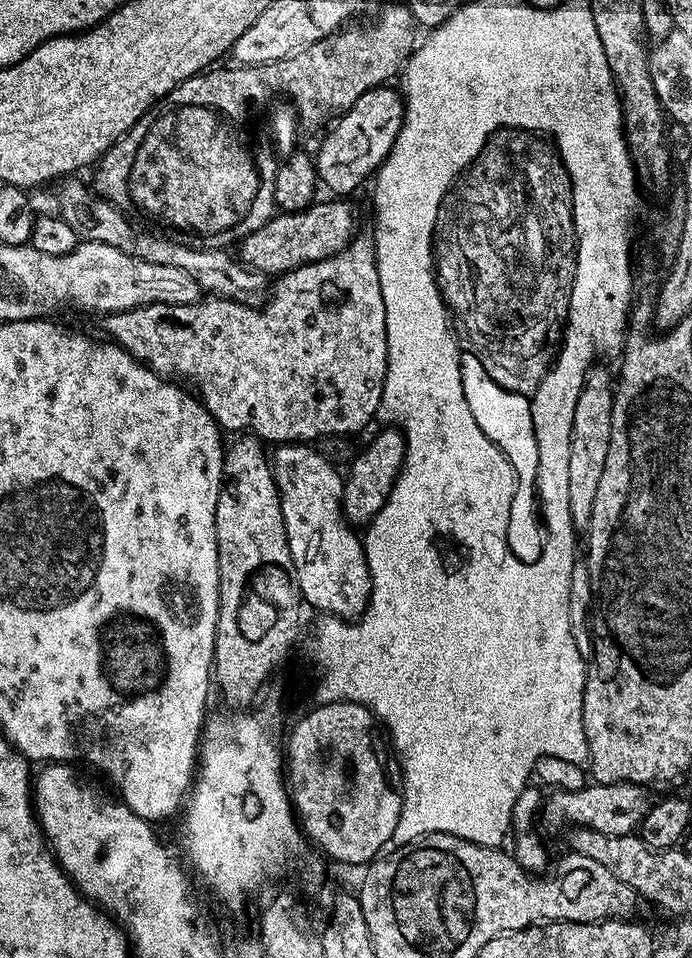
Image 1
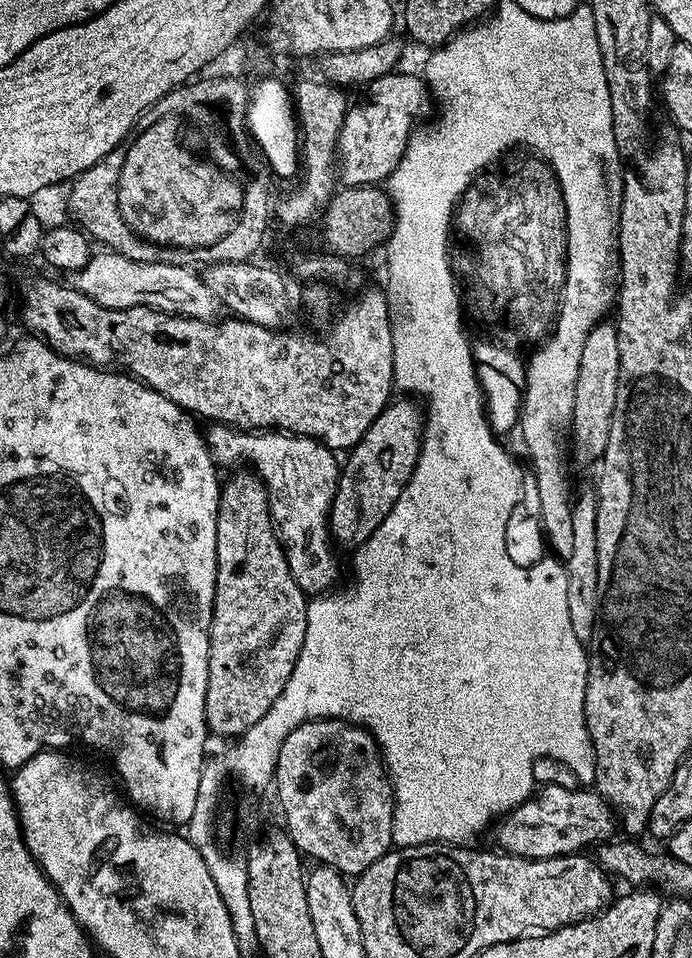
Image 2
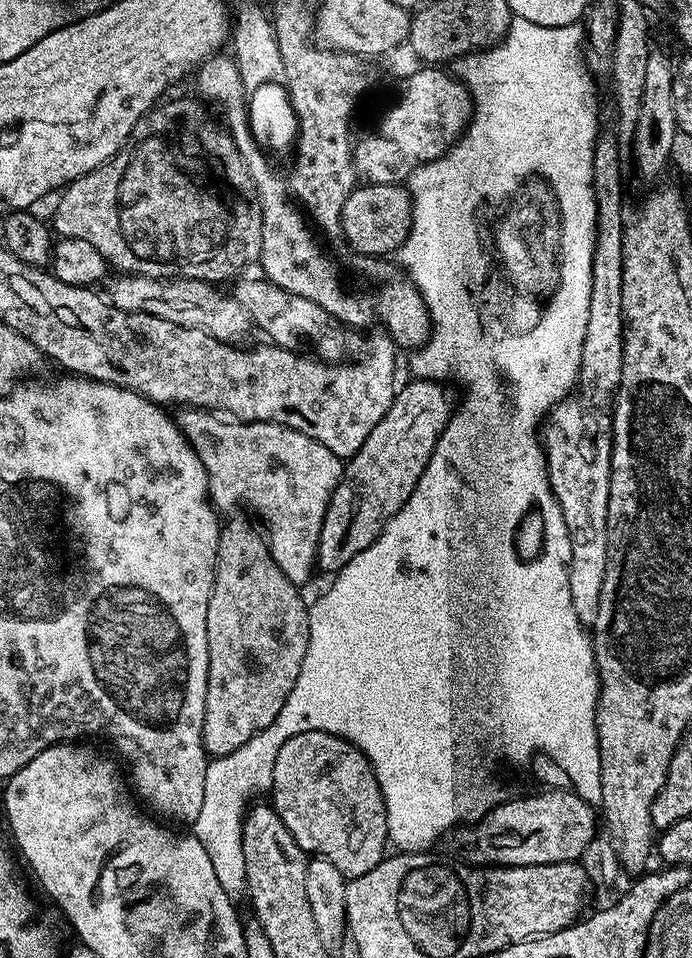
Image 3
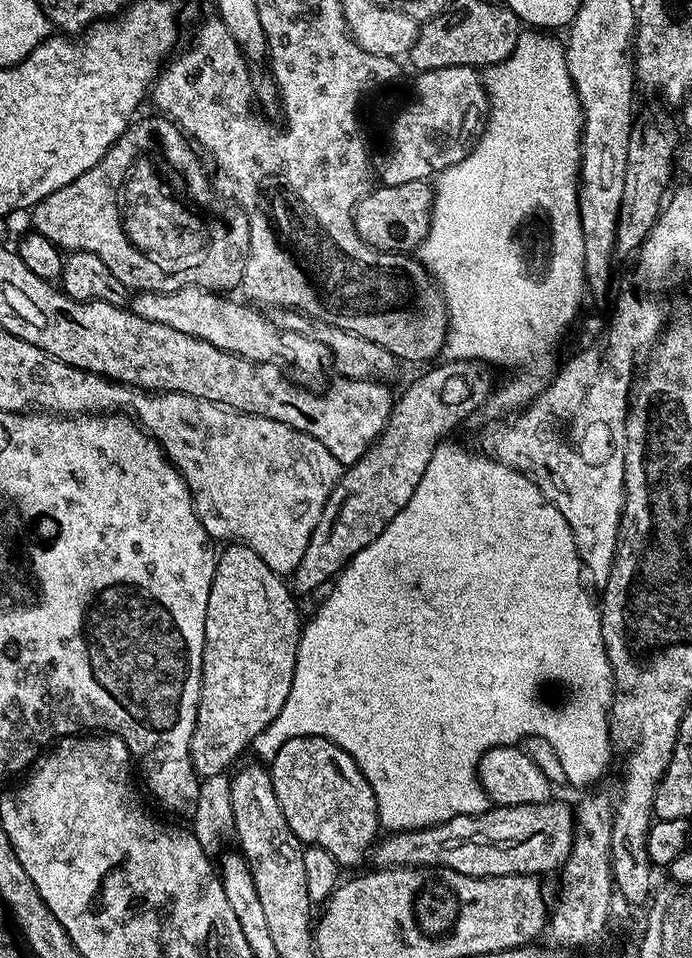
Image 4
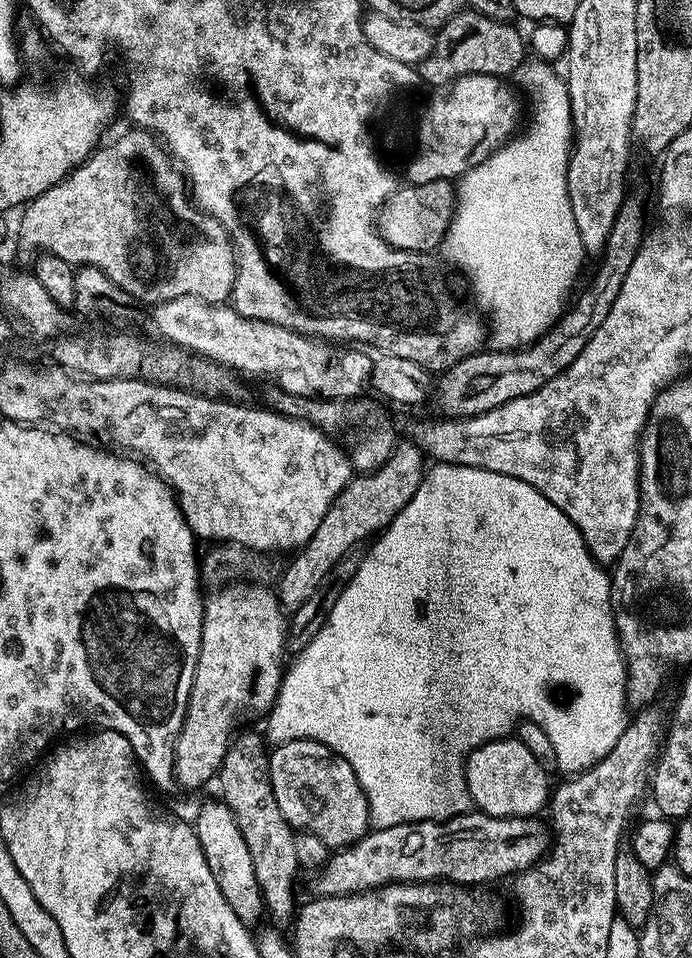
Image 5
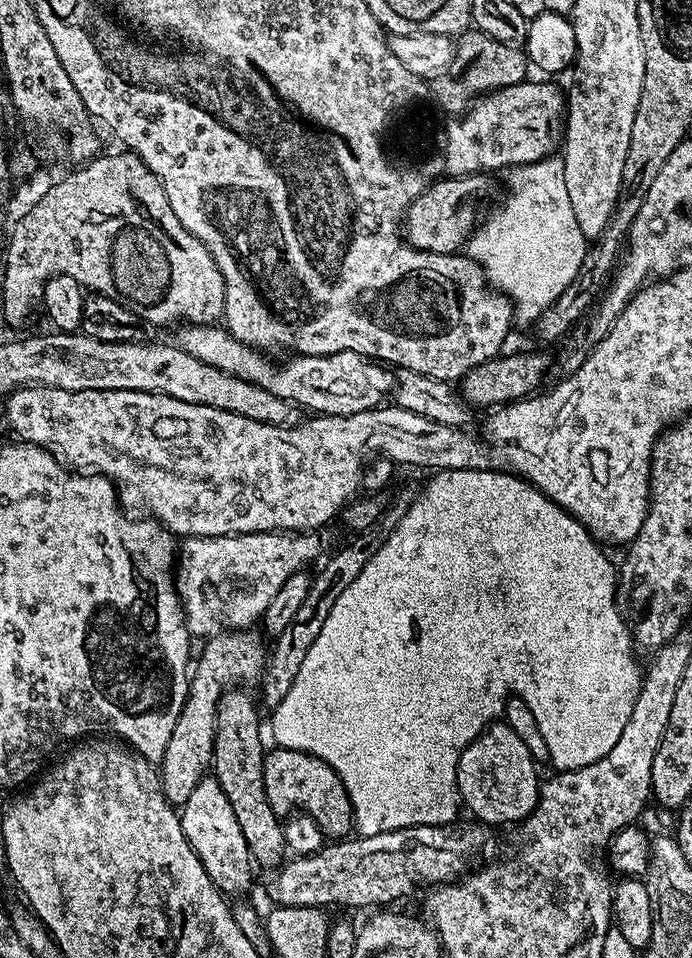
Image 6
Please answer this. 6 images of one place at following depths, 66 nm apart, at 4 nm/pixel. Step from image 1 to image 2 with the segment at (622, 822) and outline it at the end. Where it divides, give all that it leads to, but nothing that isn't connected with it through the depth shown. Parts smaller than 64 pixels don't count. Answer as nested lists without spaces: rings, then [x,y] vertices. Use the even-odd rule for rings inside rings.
[[[546,784],[533,791],[507,816],[500,817],[495,828],[496,840],[500,843],[497,845],[503,851],[511,856],[525,856],[528,860],[545,860],[580,854],[588,850],[584,848],[591,849],[607,841],[615,833],[612,831],[617,831],[618,817],[612,805],[595,790]]]

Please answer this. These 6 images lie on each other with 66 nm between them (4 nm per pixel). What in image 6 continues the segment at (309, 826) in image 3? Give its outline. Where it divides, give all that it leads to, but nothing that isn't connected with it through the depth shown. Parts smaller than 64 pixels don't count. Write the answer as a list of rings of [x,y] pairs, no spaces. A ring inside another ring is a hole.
[[[279,746],[273,749],[269,749],[264,756],[263,782],[267,801],[276,815],[282,818],[298,809],[301,813],[314,818],[317,826],[324,831],[325,837],[347,837],[354,828],[352,803],[340,775],[317,756]]]

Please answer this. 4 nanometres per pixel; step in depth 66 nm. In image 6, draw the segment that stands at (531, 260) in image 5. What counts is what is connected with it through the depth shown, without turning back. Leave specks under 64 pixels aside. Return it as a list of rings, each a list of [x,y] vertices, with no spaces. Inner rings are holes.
[[[553,154],[545,160],[533,164],[517,164],[507,169],[508,197],[497,212],[492,212],[468,237],[466,255],[484,272],[489,284],[498,292],[504,293],[514,305],[514,312],[528,322],[536,319],[551,306],[574,282],[574,274],[578,274],[578,266],[582,266],[582,258],[586,254],[589,241],[584,239],[582,229],[578,227],[578,218],[574,218],[574,209],[570,206],[570,194],[566,190],[566,174],[564,162],[559,155]]]

